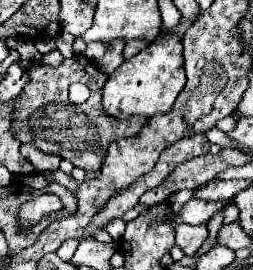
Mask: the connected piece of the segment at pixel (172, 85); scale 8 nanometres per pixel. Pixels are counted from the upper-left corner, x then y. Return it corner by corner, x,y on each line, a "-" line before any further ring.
164,32
156,42
146,46
134,58
122,62
106,80
102,88
104,112
114,118
128,118
132,114
154,116
170,112
176,96
186,84
182,38
176,32

